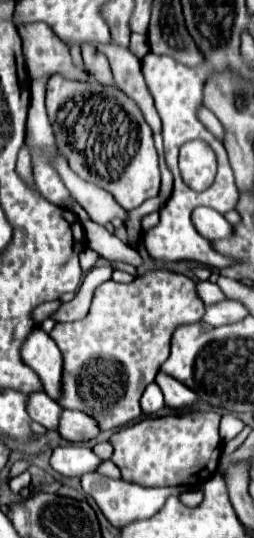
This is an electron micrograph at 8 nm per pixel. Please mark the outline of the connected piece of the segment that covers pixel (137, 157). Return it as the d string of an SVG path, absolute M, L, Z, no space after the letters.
M52 75L46 83L46 109L54 125L58 149L80 179L100 183L126 211L158 195L160 169L152 129L138 105L118 87L106 87L96 81L64 81L64 77Z

